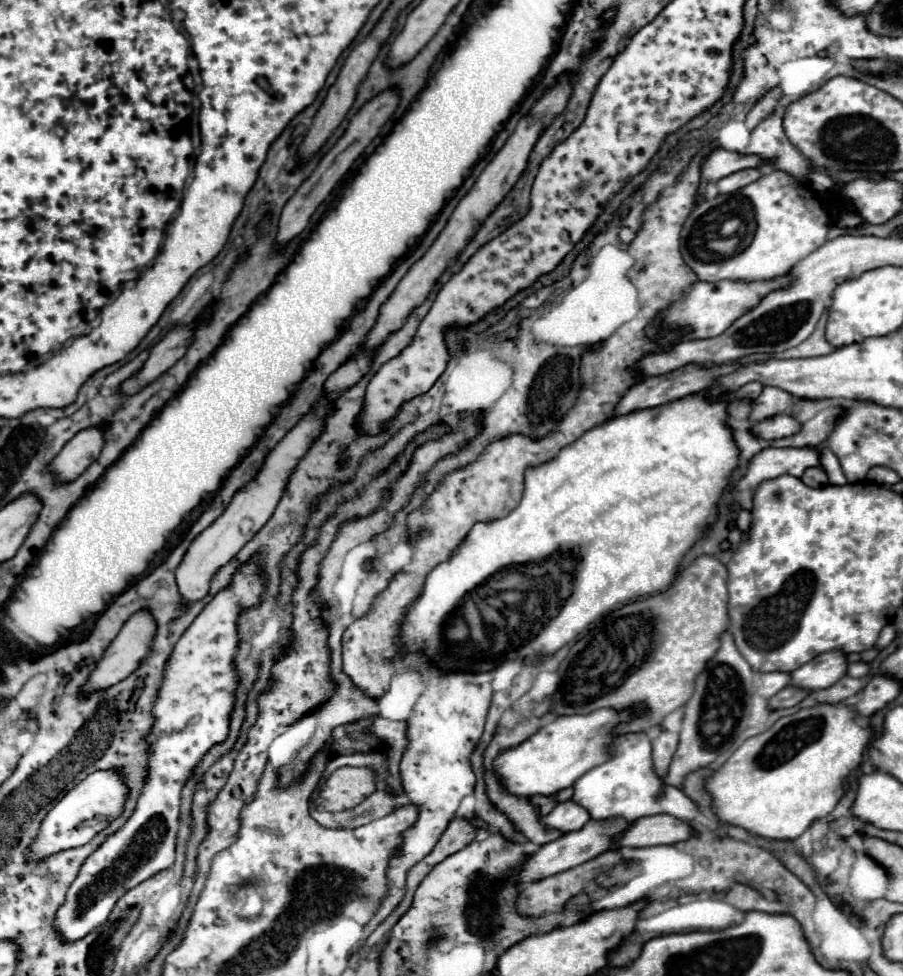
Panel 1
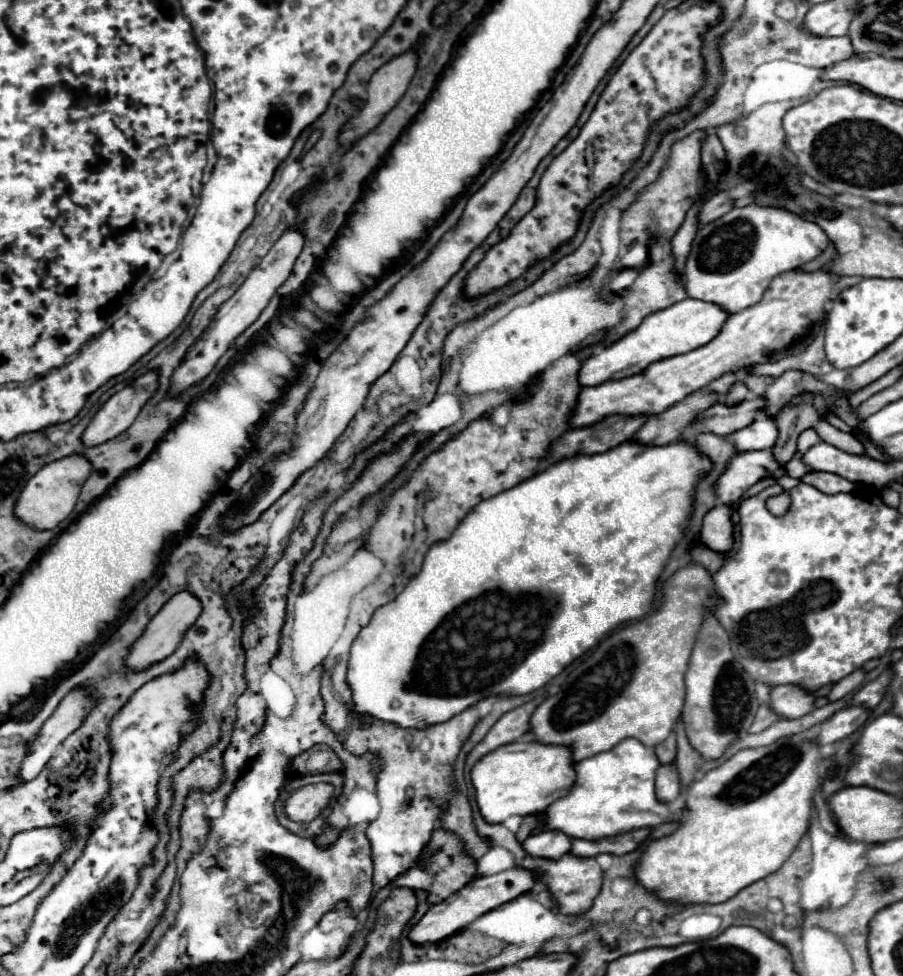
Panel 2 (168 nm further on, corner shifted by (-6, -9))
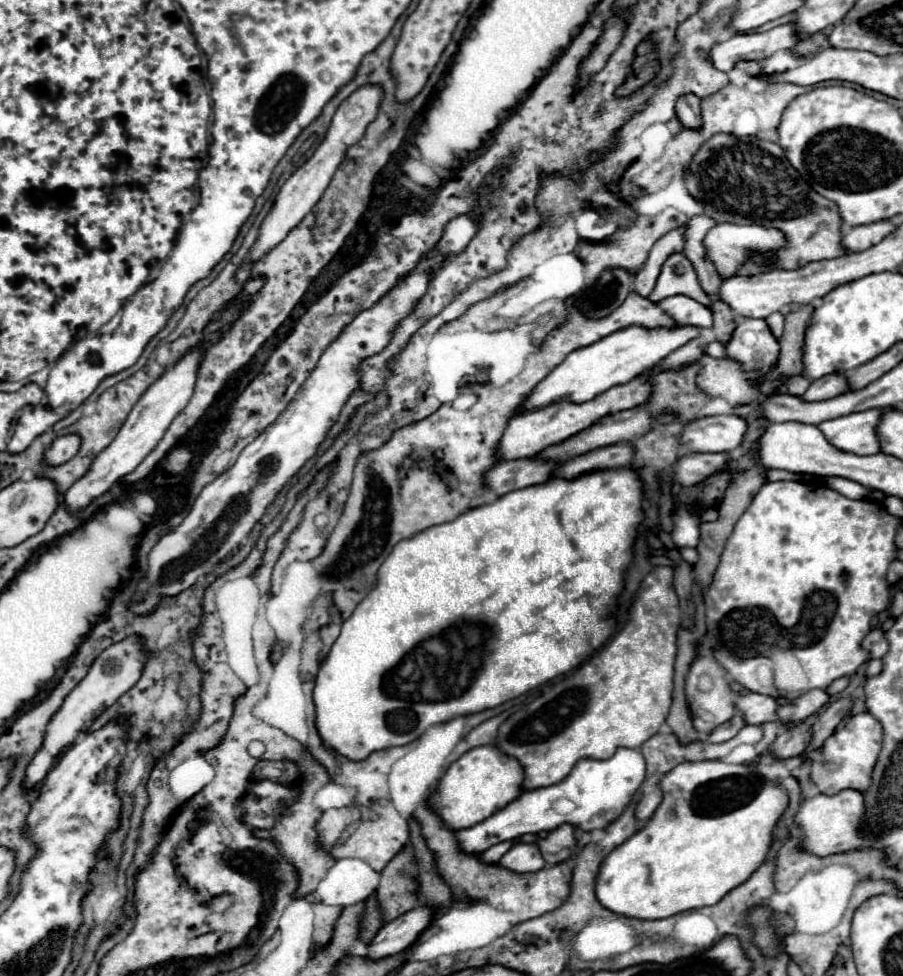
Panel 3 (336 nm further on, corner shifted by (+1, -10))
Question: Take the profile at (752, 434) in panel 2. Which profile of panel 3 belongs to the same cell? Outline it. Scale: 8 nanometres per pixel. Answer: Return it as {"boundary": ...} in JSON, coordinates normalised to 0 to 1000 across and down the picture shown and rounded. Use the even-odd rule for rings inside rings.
{"boundary":[[[812,425],[767,429],[754,444],[754,454],[767,464],[810,464],[821,456],[827,431]]]}

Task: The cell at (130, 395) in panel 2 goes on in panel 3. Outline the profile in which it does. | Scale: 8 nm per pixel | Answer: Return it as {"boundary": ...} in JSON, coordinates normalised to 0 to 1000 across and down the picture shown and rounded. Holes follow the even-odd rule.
{"boundary":[[[83,444],[68,446],[59,452],[54,462],[50,464],[50,470],[54,476],[68,476],[68,474],[81,470],[85,466],[87,458],[90,458],[90,448],[85,448]]]}

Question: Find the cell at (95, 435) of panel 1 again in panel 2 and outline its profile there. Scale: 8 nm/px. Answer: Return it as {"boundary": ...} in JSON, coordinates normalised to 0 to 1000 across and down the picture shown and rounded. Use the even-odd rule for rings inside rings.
{"boundary":[[[73,467],[73,469],[66,469],[62,473],[51,475],[24,500],[24,504],[16,516],[16,529],[38,543],[62,541],[82,523],[89,500],[95,494],[100,482],[102,482],[102,477],[97,475],[97,471],[93,471],[93,467]]]}

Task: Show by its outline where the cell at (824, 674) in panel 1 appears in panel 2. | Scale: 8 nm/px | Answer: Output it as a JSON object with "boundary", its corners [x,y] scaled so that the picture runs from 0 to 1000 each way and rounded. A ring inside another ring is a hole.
{"boundary":[[[877,701],[859,703],[853,709],[850,723],[864,736],[879,738],[879,736],[886,736],[899,727],[901,715],[897,713],[897,709],[890,709],[888,705],[882,705]]]}

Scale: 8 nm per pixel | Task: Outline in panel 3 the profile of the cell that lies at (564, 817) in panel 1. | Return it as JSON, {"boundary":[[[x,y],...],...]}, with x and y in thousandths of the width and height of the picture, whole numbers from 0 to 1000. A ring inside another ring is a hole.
{"boundary":[[[568,866],[553,882],[555,888],[561,888],[573,894],[584,892],[597,892],[604,888],[604,882],[599,882],[599,872],[595,866]]]}

